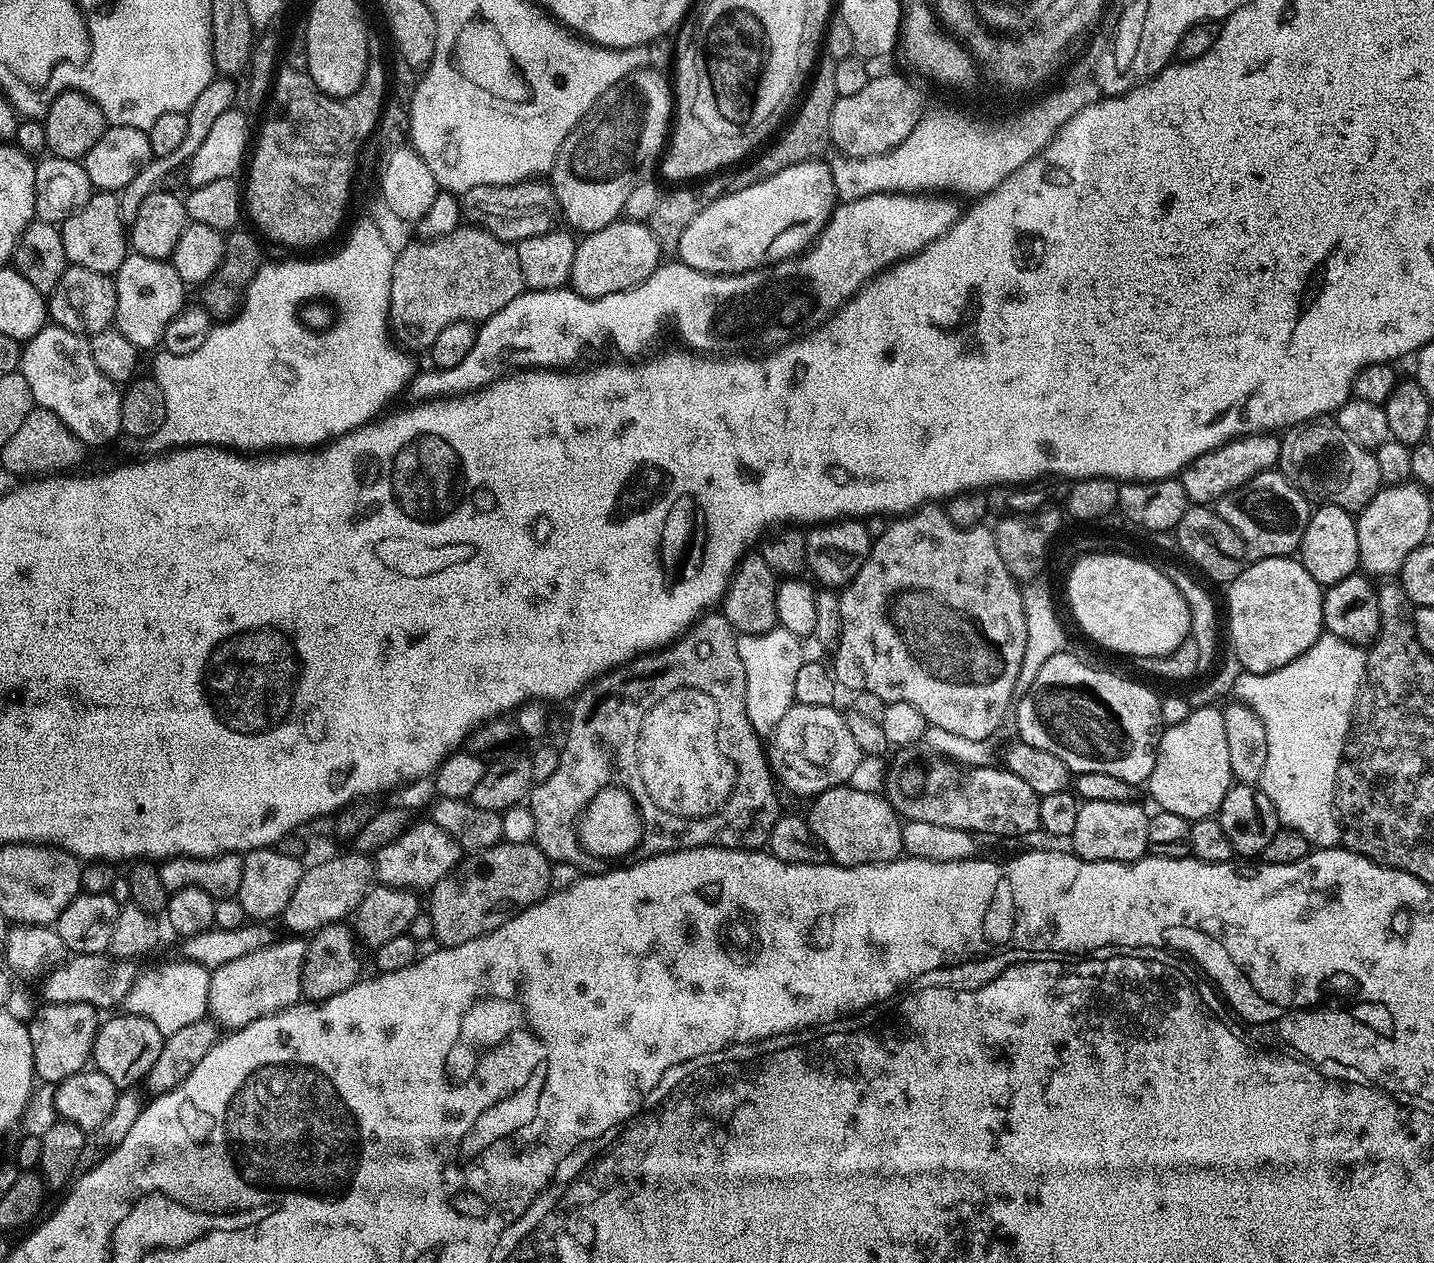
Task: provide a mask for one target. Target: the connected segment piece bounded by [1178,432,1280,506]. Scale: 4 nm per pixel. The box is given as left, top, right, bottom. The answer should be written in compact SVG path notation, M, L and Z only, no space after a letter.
M1251 432L1248 436L1238 436L1227 440L1222 446L1194 458L1179 473L1180 485L1186 490L1189 501L1196 506L1212 506L1224 495L1260 472L1275 469L1280 462L1280 436L1270 432Z

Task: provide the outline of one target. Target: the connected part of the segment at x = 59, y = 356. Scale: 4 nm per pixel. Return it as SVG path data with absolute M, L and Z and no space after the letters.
M49 323L23 345L18 371L30 385L33 405L50 410L86 446L108 444L121 435L121 389L94 362L89 337Z

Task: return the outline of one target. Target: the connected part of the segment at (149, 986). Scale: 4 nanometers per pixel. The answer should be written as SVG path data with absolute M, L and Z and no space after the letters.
M192 961L172 962L139 975L123 1002L123 1009L129 1015L149 1018L160 1033L169 1036L207 1015L210 976L209 969Z

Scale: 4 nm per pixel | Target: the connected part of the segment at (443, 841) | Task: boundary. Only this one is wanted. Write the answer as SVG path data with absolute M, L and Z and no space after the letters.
M424 818L421 824L409 823L408 828L400 836L375 852L374 876L385 888L407 888L409 890L424 888L423 890L431 890L447 872L451 872L460 863L461 859L462 849L460 845L454 842L454 838L450 838L450 834L446 834L446 830L433 824L431 819Z

